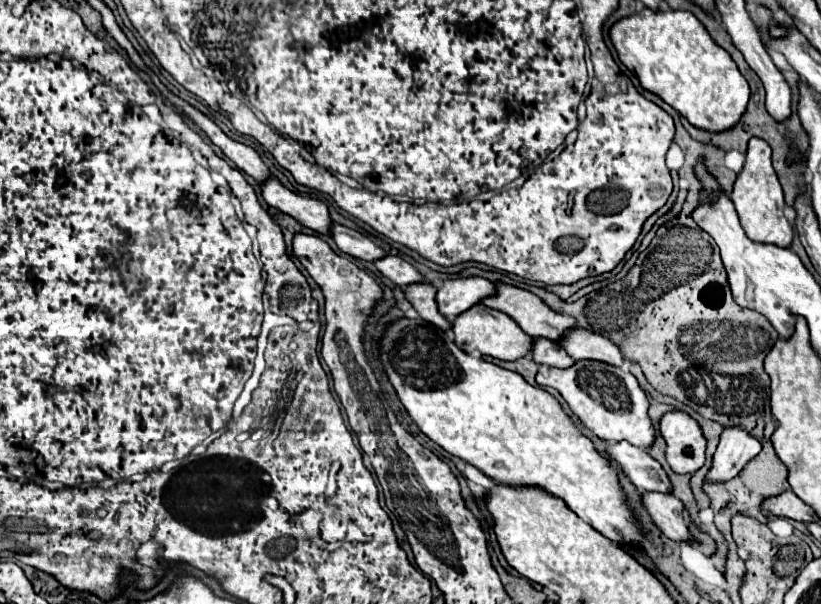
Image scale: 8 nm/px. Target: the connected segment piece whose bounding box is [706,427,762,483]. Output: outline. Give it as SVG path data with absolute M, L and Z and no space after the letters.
M728 427L720 435L718 449L712 459L712 467L706 475L706 483L726 483L736 477L738 471L760 453L762 445L740 427Z

